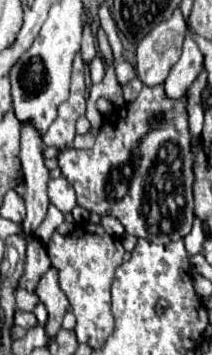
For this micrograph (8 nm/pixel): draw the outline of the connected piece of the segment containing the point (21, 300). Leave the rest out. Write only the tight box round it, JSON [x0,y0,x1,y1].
[17,290,39,312]

